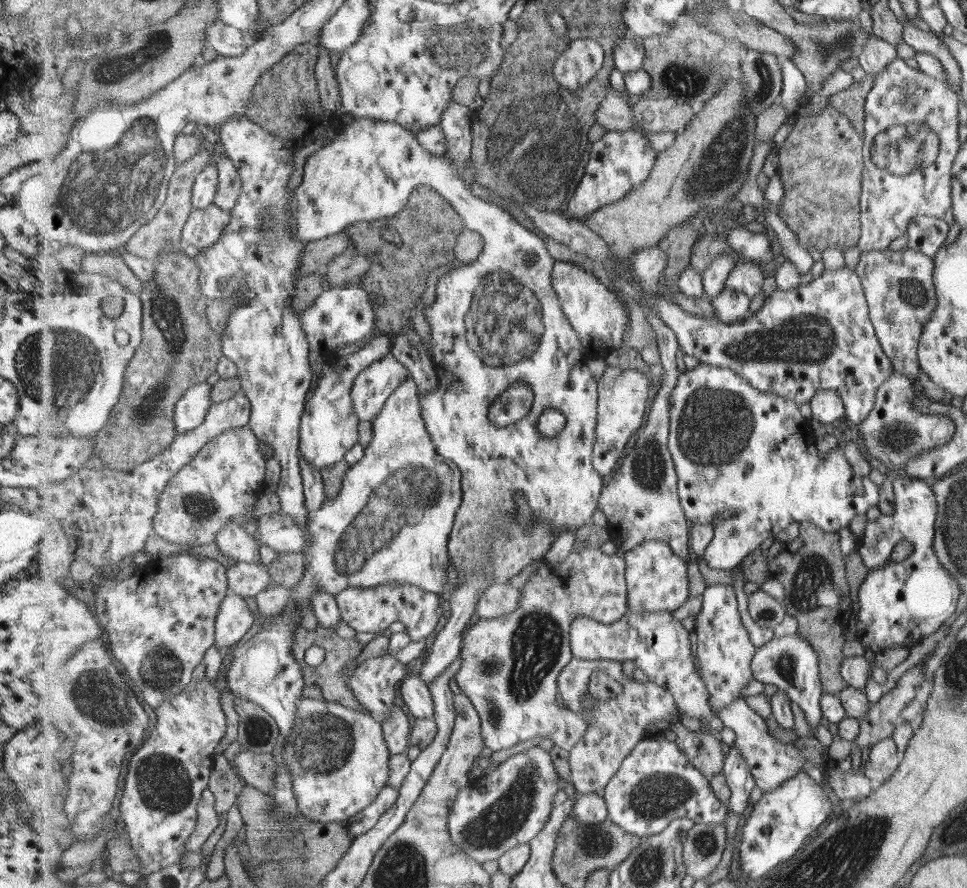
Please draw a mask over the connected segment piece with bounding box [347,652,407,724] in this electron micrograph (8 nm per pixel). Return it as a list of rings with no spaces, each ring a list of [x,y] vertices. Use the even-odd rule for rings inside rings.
[[[394,653],[385,654],[380,658],[367,660],[355,668],[350,674],[347,686],[376,717],[381,724],[391,718],[391,708],[395,702],[394,692],[401,688],[403,679],[407,677],[407,666],[401,664]]]

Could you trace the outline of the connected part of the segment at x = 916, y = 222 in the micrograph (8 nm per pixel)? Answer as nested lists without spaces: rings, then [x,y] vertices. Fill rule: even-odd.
[[[913,215],[905,231],[905,248],[933,258],[946,240],[947,233],[948,224],[944,220],[934,216]]]

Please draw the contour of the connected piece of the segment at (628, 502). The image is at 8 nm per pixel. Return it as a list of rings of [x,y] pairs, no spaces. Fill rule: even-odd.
[[[645,310],[647,320],[657,332],[659,348],[664,367],[660,390],[653,400],[647,423],[633,440],[627,458],[603,487],[599,509],[607,515],[610,532],[619,549],[629,552],[648,541],[666,542],[677,556],[689,558],[691,521],[685,514],[678,489],[679,476],[672,452],[668,447],[671,425],[671,399],[679,382],[677,352],[680,344],[675,331],[657,315],[657,311]]]

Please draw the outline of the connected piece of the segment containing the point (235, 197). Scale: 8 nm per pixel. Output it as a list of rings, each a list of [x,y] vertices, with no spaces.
[[[224,156],[216,164],[220,174],[220,188],[215,198],[215,204],[231,213],[239,202],[243,191],[243,180],[233,160]]]

